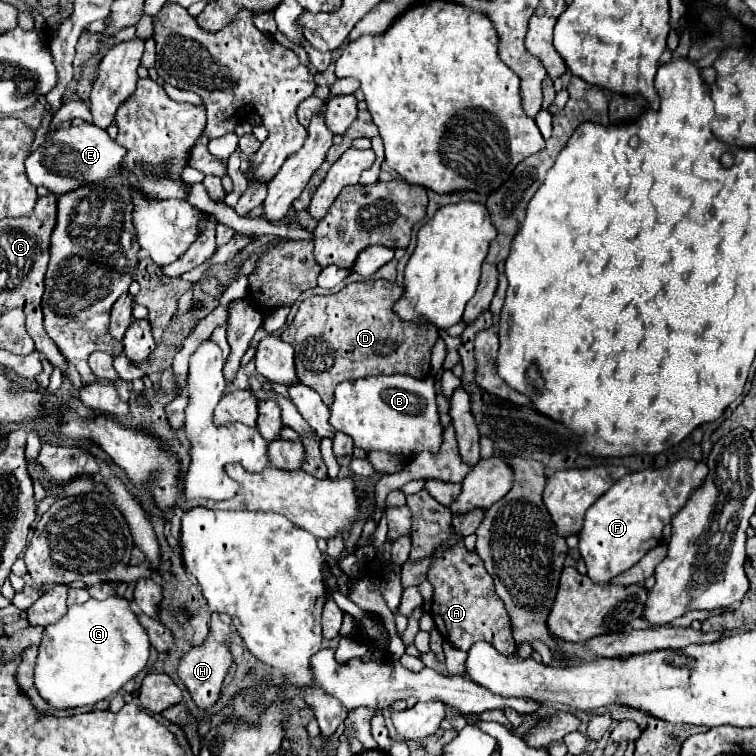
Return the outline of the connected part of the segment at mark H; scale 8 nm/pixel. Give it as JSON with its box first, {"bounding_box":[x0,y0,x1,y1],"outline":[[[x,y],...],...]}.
{"bounding_box":[177,614,233,710],"outline":[[[211,614],[209,626],[211,626],[211,634],[209,634],[209,638],[205,640],[205,644],[201,644],[201,646],[197,646],[197,648],[191,648],[191,650],[181,658],[179,668],[177,668],[177,674],[179,674],[181,682],[187,686],[187,690],[189,690],[189,694],[191,694],[193,702],[195,702],[197,708],[201,708],[201,710],[207,710],[207,708],[211,708],[211,706],[217,702],[219,692],[221,692],[223,678],[225,678],[225,674],[227,674],[227,670],[229,670],[229,666],[231,666],[231,662],[233,662],[233,660],[231,660],[231,654],[229,654],[229,650],[227,650],[227,646],[223,644],[223,642],[229,638],[231,628],[229,628],[227,624],[223,624],[217,614]]]}

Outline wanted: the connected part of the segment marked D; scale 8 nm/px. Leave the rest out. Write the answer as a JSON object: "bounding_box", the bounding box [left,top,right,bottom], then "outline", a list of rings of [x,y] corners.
{"bounding_box":[281,280,439,406],"outline":[[[389,280],[353,282],[329,296],[311,296],[301,302],[295,320],[281,332],[281,340],[295,348],[295,370],[299,384],[319,392],[329,406],[333,390],[345,380],[369,378],[379,374],[407,374],[413,378],[429,376],[431,350],[439,338],[431,324],[405,324],[393,314],[391,306],[401,298],[403,288]]]}

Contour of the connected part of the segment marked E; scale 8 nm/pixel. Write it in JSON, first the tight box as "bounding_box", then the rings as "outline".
{"bounding_box":[27,122,125,194],"outline":[[[89,122],[81,126],[69,126],[55,130],[27,160],[27,176],[33,186],[45,186],[53,194],[65,194],[79,186],[85,186],[95,180],[103,180],[119,174],[125,148],[109,138],[105,130],[91,126]]]}

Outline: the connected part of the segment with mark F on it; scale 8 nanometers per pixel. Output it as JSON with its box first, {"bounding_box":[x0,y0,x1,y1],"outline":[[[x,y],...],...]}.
{"bounding_box":[577,458,707,584],"outline":[[[683,458],[665,468],[647,468],[617,480],[587,510],[581,532],[577,534],[579,554],[587,566],[587,576],[597,584],[605,584],[637,564],[651,548],[659,546],[663,526],[687,504],[689,496],[703,484],[705,476],[707,466],[703,462]]]}

